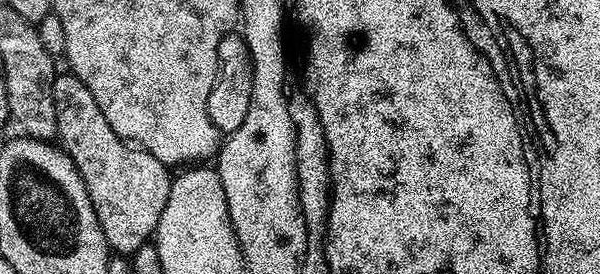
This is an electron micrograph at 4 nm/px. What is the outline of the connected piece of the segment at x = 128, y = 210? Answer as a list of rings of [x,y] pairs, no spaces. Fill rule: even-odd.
[[[73,73],[65,74],[55,78],[52,89],[58,110],[57,142],[76,165],[88,189],[88,197],[111,252],[122,257],[133,256],[145,243],[151,242],[160,213],[164,213],[164,205],[168,205],[171,172],[165,163],[156,161],[152,153],[112,133],[112,125],[108,125],[104,113],[100,113],[96,97],[88,93],[88,85]]]

